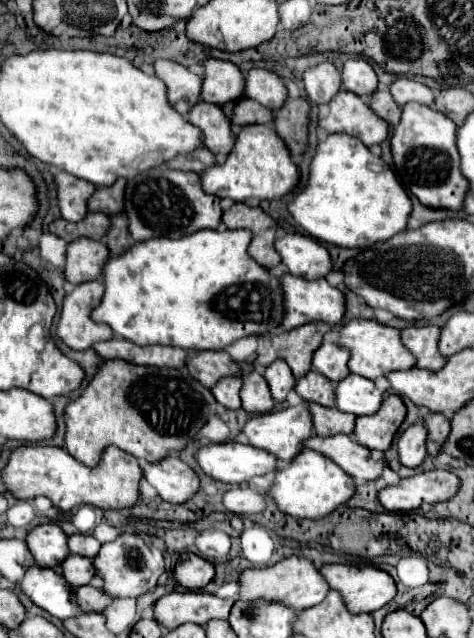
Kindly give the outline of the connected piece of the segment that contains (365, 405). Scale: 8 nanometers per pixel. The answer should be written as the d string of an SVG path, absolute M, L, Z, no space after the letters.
M348 375L336 383L336 409L352 415L372 415L384 401L384 393L362 375Z

